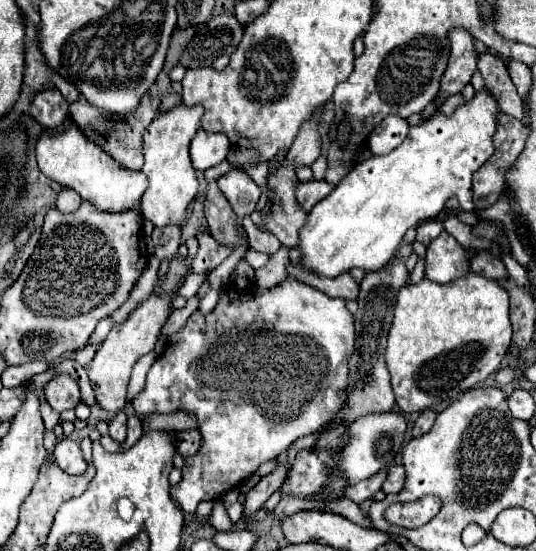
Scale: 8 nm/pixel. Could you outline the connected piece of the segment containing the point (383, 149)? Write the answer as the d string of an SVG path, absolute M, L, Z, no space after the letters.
M386 116L370 134L368 150L372 154L388 154L408 134L408 124L400 116Z

